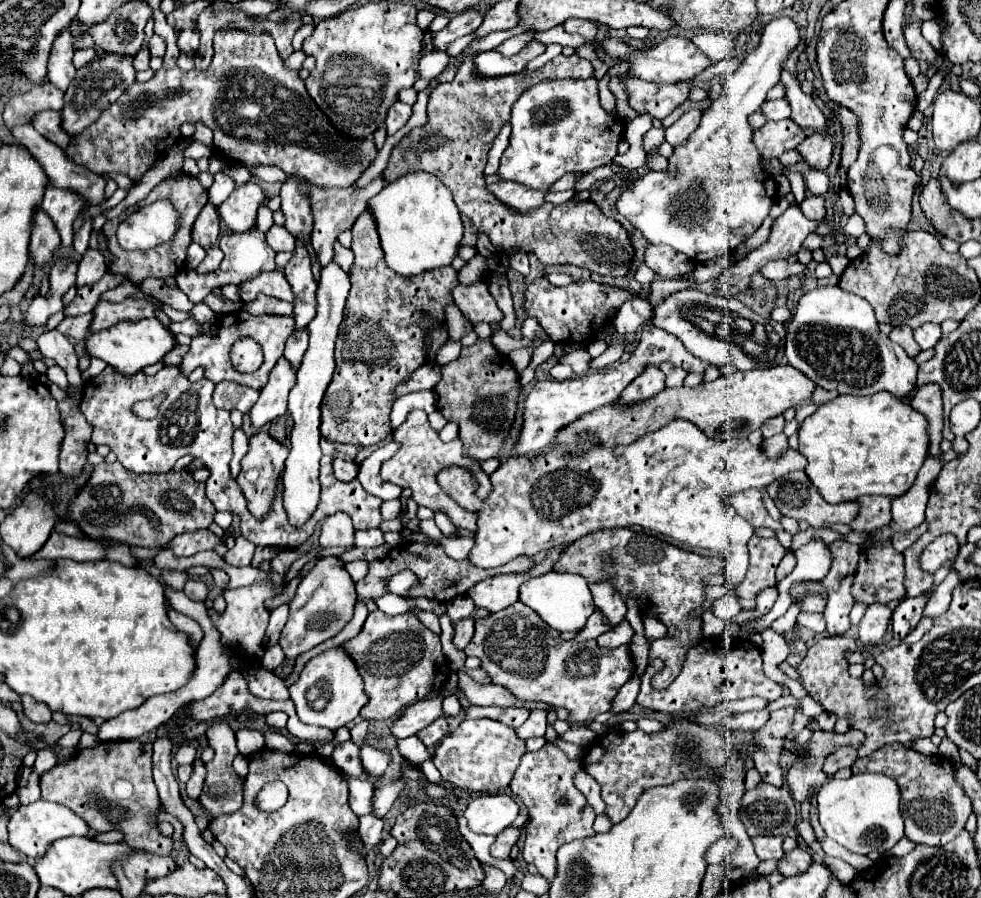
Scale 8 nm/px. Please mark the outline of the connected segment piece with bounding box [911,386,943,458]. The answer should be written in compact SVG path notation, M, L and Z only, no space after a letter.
M925 386L919 388L911 400L911 406L921 412L929 420L929 450L927 458L933 458L939 454L939 442L943 440L943 404L941 404L941 392L937 386Z

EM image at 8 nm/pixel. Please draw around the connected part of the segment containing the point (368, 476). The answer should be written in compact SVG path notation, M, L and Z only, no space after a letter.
M391 440L387 446L383 448L377 448L371 456L367 456L361 466L359 466L359 482L363 484L365 490L369 490L373 496L379 496L381 500L393 500L393 498L399 498L401 494L401 488L395 486L395 484L389 484L381 478L379 470L381 470L381 464L385 460L389 460L391 456L395 456L395 452L399 450L399 442Z

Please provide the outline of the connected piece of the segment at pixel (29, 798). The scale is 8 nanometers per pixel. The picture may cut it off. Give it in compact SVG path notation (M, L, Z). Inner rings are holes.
M33 767L31 768L31 774L29 776L28 784L25 789L18 789L17 795L21 805L31 804L40 799L41 791L39 787L39 776L35 774Z

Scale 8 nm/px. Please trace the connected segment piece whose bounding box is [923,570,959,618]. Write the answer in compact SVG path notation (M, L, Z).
M951 570L951 574L937 586L933 596L929 598L929 602L927 602L925 610L923 610L923 616L937 618L941 614L941 610L945 610L949 606L949 592L951 592L951 588L955 588L957 582L959 582L959 576L957 576L955 570Z

